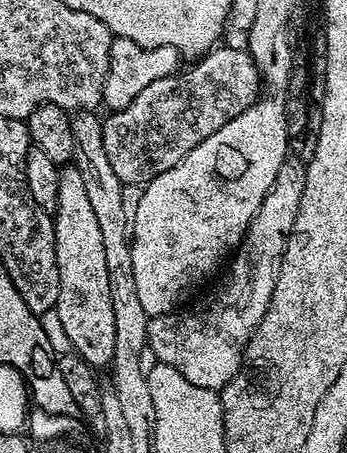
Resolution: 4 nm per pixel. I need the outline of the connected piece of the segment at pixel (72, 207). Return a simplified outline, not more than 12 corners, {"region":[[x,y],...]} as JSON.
{"region":[[79,166],[60,167],[55,309],[93,369],[114,357],[102,233]]}

